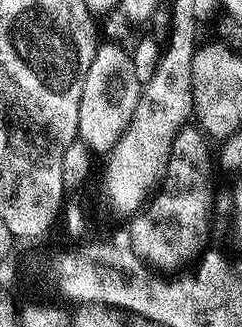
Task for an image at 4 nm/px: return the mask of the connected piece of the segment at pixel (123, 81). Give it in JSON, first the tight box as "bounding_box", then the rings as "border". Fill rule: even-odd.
{"bounding_box":[78,44,141,156],"border":[[[107,44],[111,46],[107,46],[105,48],[100,47],[96,49],[95,53],[91,56],[91,63],[89,64],[89,68],[87,69],[87,75],[85,76],[85,80],[83,81],[83,87],[81,88],[81,100],[79,101],[79,136],[78,141],[84,143],[87,146],[87,149],[90,151],[92,155],[100,156],[106,155],[111,149],[115,147],[117,144],[117,140],[120,136],[125,132],[125,128],[129,124],[129,120],[133,116],[133,112],[137,108],[137,100],[139,99],[139,91],[141,89],[140,83],[136,82],[135,77],[133,76],[133,72],[131,71],[131,56],[130,53],[125,49],[122,50],[122,45],[119,44]]]}

